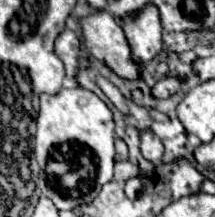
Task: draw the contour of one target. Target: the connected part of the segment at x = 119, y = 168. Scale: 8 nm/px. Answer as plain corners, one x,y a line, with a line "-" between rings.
126,160
126,162
116,162
116,166
114,166
114,178
112,178
112,180
124,184
128,178
134,178
134,176
138,176
138,174
140,174
140,168
138,168
136,164
132,164
130,160

